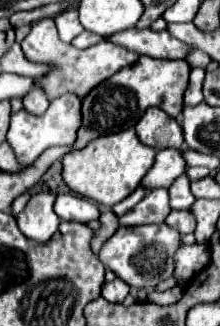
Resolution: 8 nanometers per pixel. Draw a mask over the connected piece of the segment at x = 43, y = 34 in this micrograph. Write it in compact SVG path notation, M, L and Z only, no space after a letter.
M53 19L35 21L31 25L31 33L23 39L21 47L23 47L23 53L29 61L43 63L43 65L53 65L53 71L45 73L41 79L35 79L34 81L36 86L41 87L47 93L49 101L53 101L53 99L57 99L65 93L75 93L77 97L83 99L99 83L103 83L113 73L117 73L119 69L123 69L127 65L133 65L139 59L137 53L131 53L131 51L127 51L119 45L113 45L109 39L105 39L97 45L91 45L87 49L77 49L71 43L63 43L59 39L59 33L57 33L57 27L55 27Z

